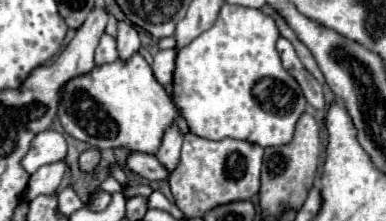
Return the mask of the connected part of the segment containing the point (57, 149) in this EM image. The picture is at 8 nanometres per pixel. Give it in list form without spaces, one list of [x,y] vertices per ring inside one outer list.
[[[46,130],[46,132],[40,132],[34,138],[30,152],[22,160],[22,166],[24,166],[24,170],[28,174],[34,174],[40,166],[62,160],[64,156],[66,156],[66,140],[64,140],[64,136],[60,132]]]

